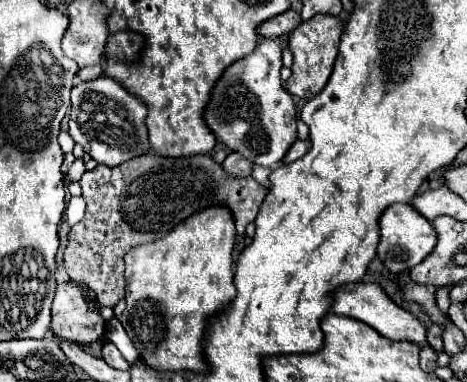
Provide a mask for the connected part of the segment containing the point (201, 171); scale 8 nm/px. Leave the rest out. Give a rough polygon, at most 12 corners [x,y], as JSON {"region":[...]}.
{"region":[[145,154],[79,180],[65,268],[103,306],[123,256],[209,206],[237,234],[267,188],[211,154]]}

